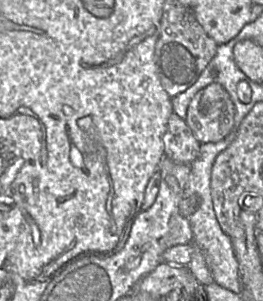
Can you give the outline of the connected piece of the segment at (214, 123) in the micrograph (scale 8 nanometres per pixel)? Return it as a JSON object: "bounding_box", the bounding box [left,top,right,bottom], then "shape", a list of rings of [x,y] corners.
{"bounding_box":[186,83,235,144],"shape":[[[212,83],[191,100],[186,123],[200,144],[223,140],[233,129],[235,105],[224,87]]]}

